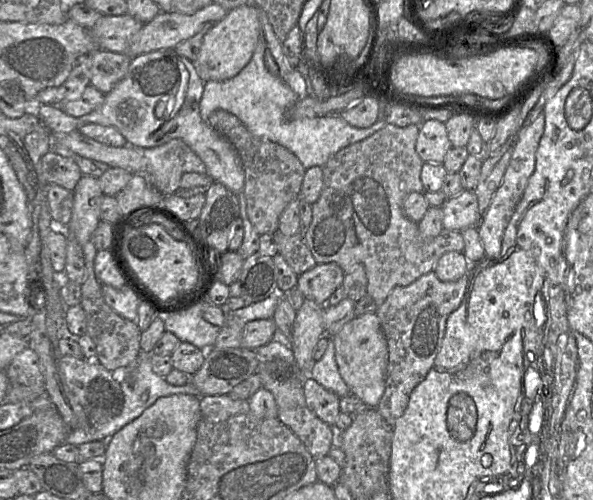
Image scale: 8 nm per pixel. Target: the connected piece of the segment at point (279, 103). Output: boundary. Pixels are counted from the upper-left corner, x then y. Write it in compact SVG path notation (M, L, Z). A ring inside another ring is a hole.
M258 40L251 60L235 77L204 83L199 105L200 116L207 122L210 114L219 109L235 115L254 136L278 143L291 151L306 170L313 166L322 167L339 150L366 139L387 125L384 119L378 119L369 128L356 128L348 124L341 115L288 120L286 110L299 98L308 96L306 82L296 68L293 69L293 81L297 93L269 72L264 61L264 44Z

